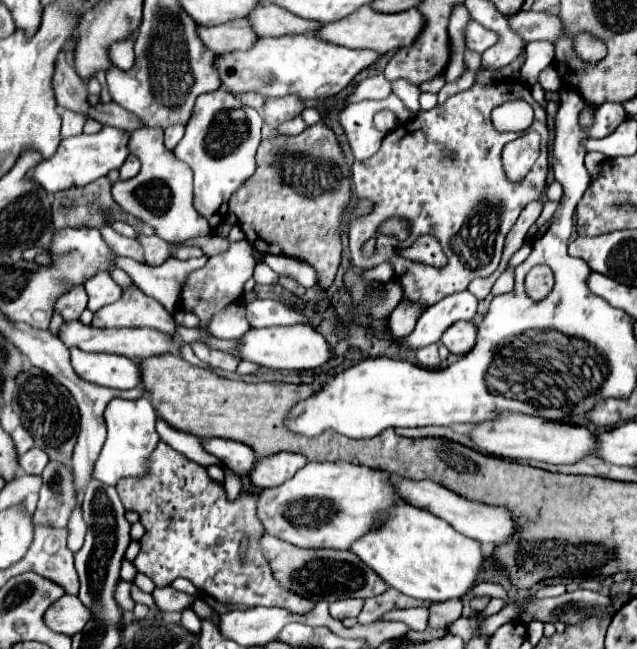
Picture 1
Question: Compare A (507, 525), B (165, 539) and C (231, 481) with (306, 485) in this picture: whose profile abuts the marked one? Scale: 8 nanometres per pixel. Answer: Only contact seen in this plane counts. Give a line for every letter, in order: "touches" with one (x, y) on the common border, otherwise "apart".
A: touches (393, 487)
B: touches (256, 512)
C: apart

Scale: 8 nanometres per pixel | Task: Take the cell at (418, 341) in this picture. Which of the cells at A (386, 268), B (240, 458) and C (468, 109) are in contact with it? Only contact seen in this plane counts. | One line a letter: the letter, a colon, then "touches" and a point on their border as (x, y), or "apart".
A: apart
B: apart
C: touches (445, 297)

